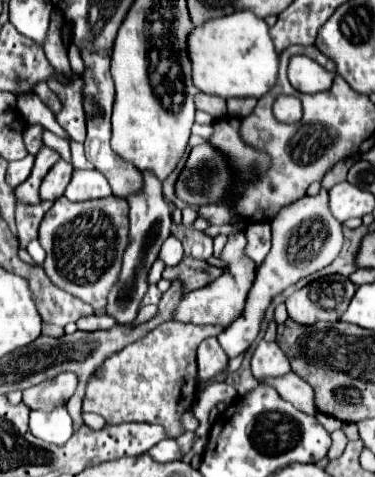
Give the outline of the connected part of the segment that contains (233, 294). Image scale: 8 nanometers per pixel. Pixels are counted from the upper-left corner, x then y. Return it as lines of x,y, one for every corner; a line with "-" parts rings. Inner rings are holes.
229,235
229,241
223,247
221,257
219,257
223,261
223,275
217,277
207,287
191,291
185,299
181,299
175,313
177,321
187,321
195,325
221,325
221,327
227,325
229,327
243,313
245,299
253,287
255,269
257,269
255,261
245,255
245,245
247,245
245,235

